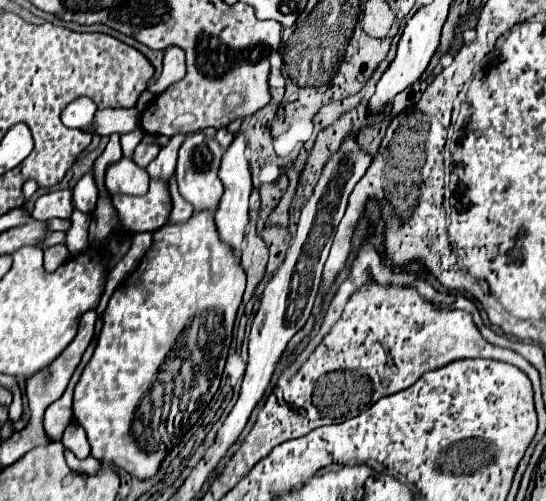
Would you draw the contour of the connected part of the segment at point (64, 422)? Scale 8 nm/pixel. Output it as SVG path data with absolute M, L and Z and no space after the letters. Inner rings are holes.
M97 337L93 338L89 347L83 354L78 367L70 379L65 393L63 393L63 397L61 397L59 401L55 401L53 405L49 405L49 407L47 407L47 411L45 411L43 427L45 427L47 435L49 435L53 441L55 441L55 439L57 439L57 441L61 441L61 439L63 439L63 431L65 431L65 429L67 429L67 425L73 421L72 400L74 387L79 380L85 365L87 365L89 359L91 359L93 355L97 339Z

